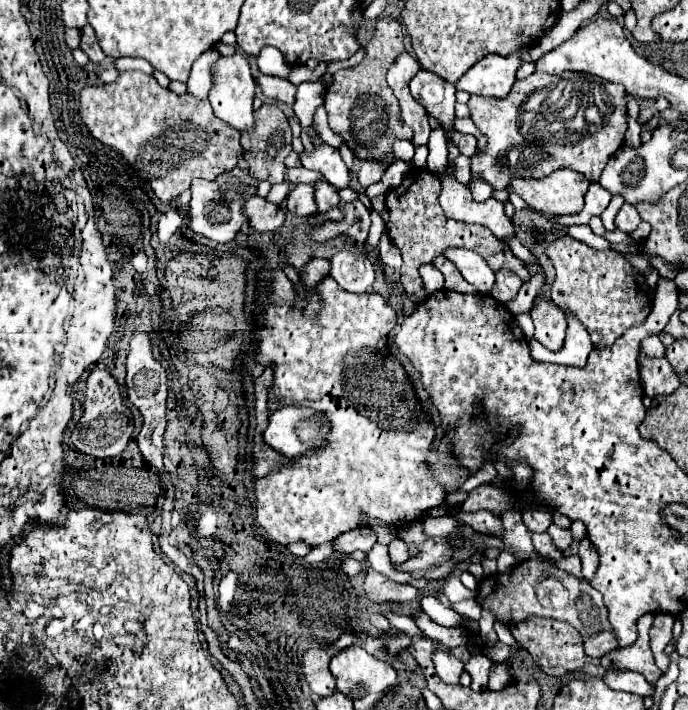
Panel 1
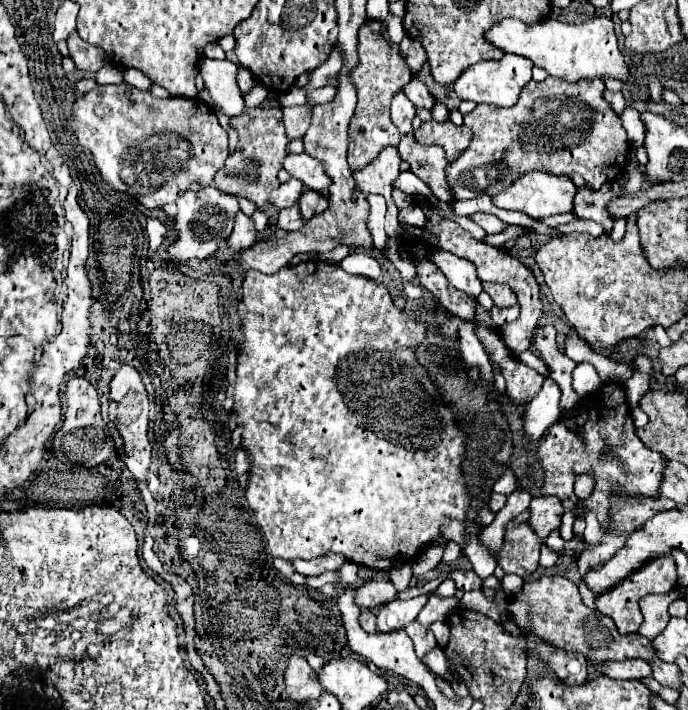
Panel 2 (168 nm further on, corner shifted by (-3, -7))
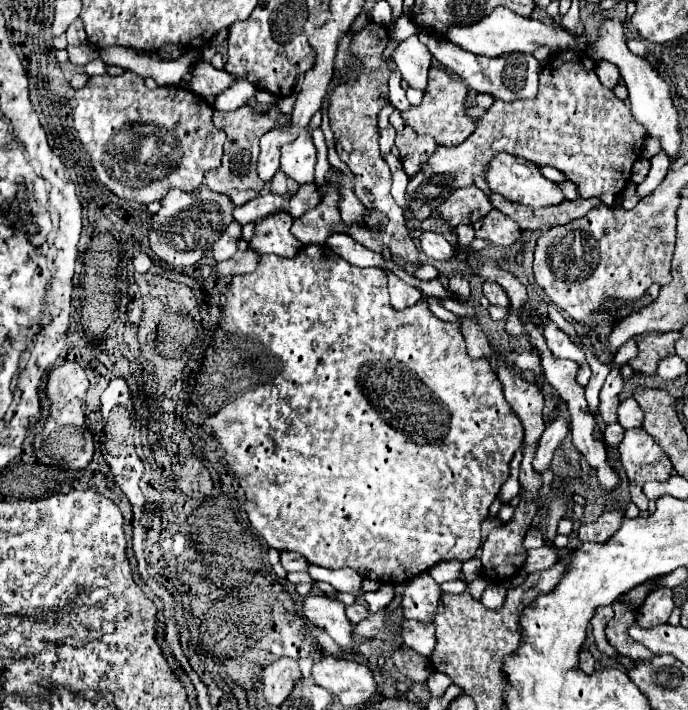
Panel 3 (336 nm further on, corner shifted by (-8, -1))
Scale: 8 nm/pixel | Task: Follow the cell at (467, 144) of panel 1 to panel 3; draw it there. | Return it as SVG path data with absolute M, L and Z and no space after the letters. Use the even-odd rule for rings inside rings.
M432 66L428 72L428 88L424 90L424 98L420 106L410 106L410 110L400 112L400 116L414 132L430 134L436 140L436 144L456 146L462 144L476 130L476 120L478 120L468 116L466 96L468 96L468 88L460 78L448 74L446 68L442 66Z

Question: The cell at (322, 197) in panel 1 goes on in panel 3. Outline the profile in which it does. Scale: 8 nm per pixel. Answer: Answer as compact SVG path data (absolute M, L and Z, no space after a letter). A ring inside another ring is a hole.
M302 184L298 188L296 194L292 194L290 198L290 204L288 204L288 212L292 218L298 218L300 214L304 214L306 210L312 210L316 208L316 204L320 204L320 194L316 190L314 184Z

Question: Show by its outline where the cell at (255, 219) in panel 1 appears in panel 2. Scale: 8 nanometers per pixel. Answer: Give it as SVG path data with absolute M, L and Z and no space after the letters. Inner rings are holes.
M239 212L237 216L235 216L235 228L233 228L233 234L229 236L229 246L233 248L233 250L245 250L245 248L249 248L249 246L253 246L255 242L257 242L257 230L255 230L255 222L247 216L247 214L243 214L243 212Z

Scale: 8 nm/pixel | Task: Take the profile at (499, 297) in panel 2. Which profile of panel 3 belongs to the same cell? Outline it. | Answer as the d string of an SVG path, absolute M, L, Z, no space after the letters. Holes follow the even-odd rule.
M484 282L482 284L482 294L490 300L490 304L494 304L494 306L508 306L510 304L510 300L508 300L508 296L506 296L506 292L500 288L500 284L496 284L496 282Z

